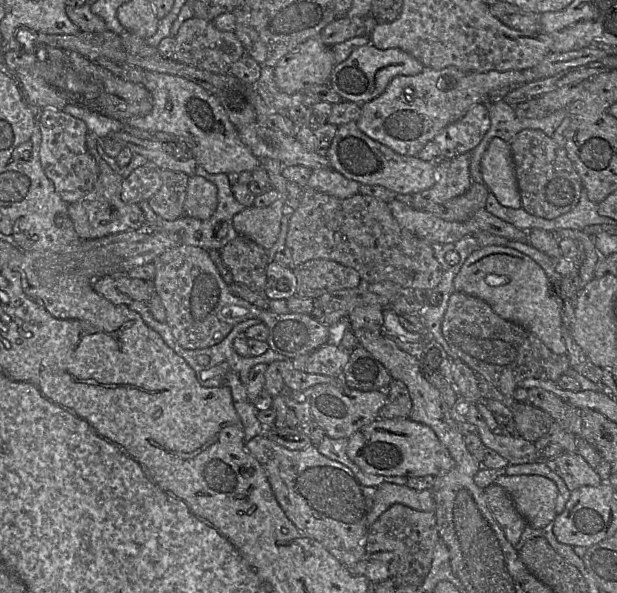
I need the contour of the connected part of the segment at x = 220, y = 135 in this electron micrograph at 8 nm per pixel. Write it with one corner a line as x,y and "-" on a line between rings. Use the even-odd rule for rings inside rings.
147,71
144,87
152,96
152,111
148,115
122,121
127,126
177,136
181,142
189,145
198,166
210,174
252,172
260,165
259,159
240,139
237,128
227,117
216,96
183,77
159,72

